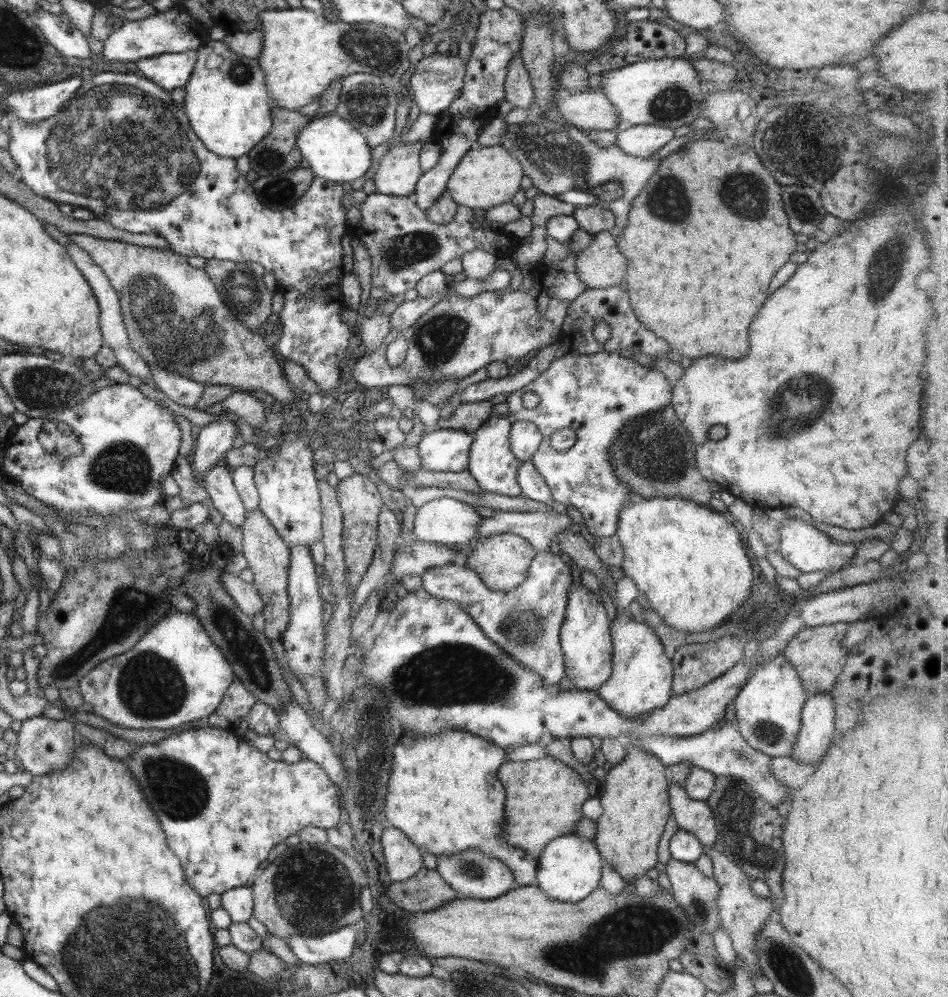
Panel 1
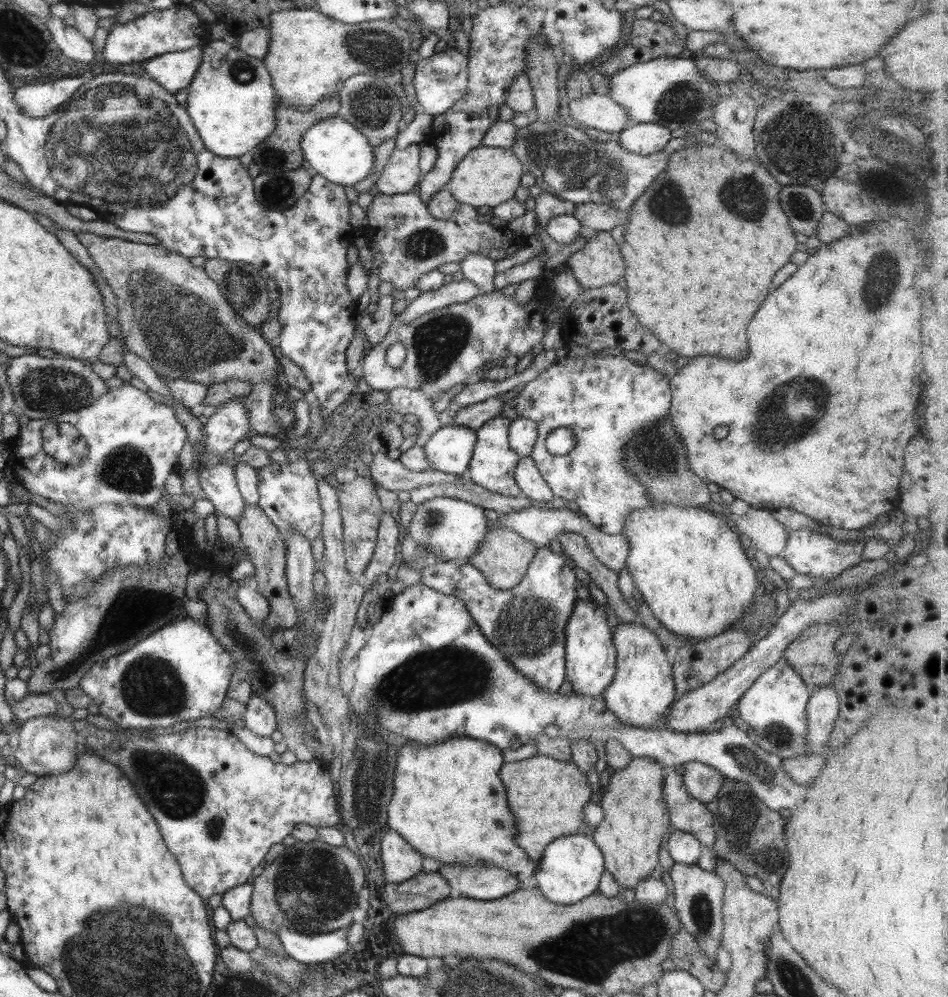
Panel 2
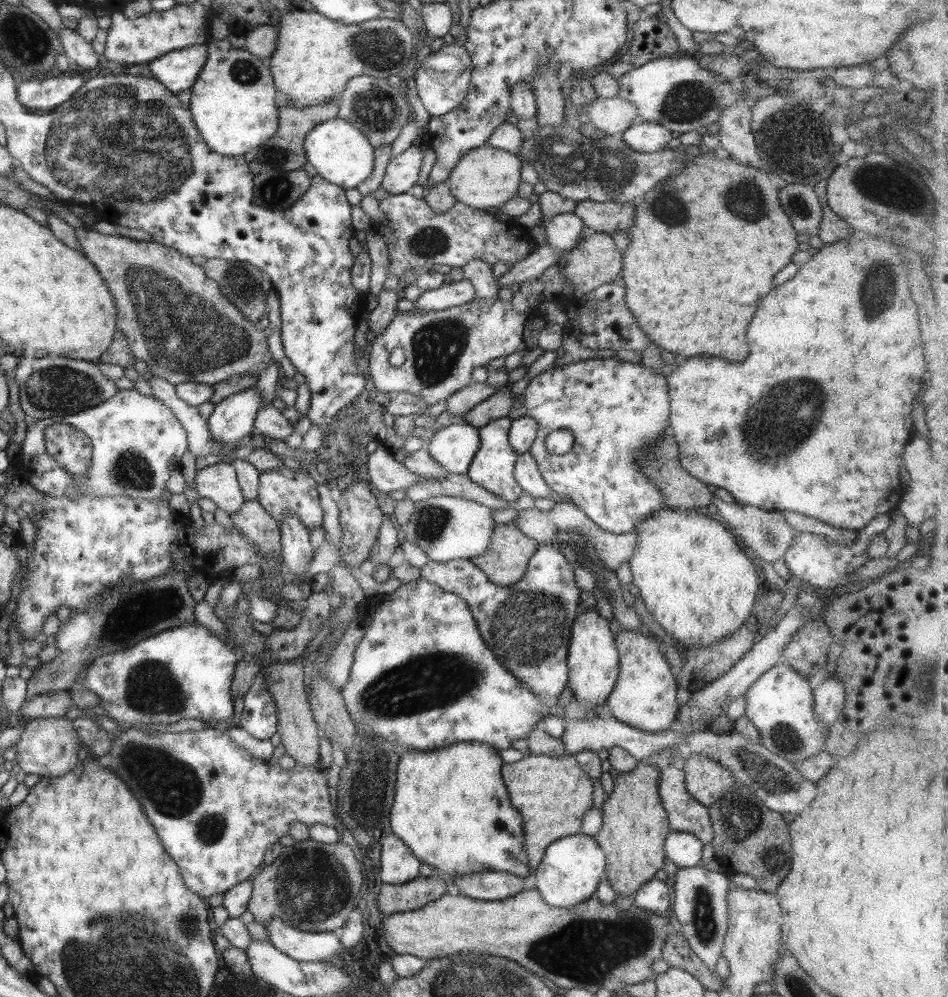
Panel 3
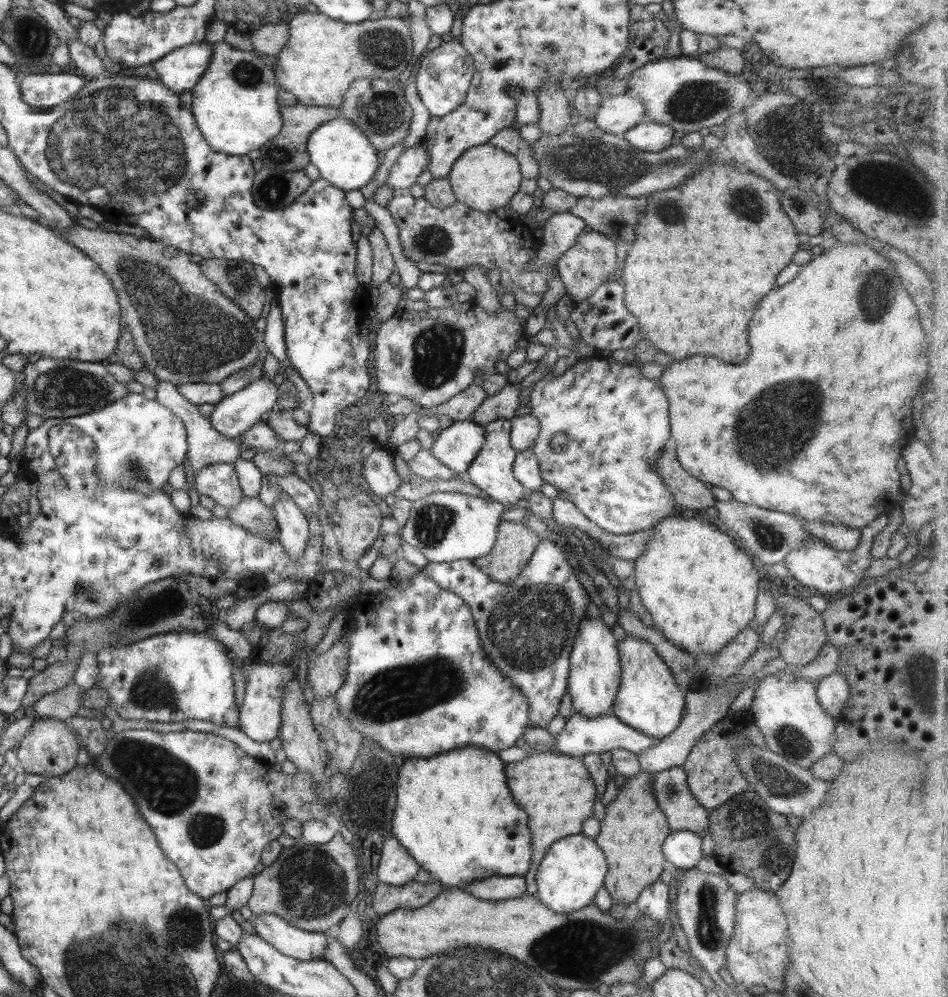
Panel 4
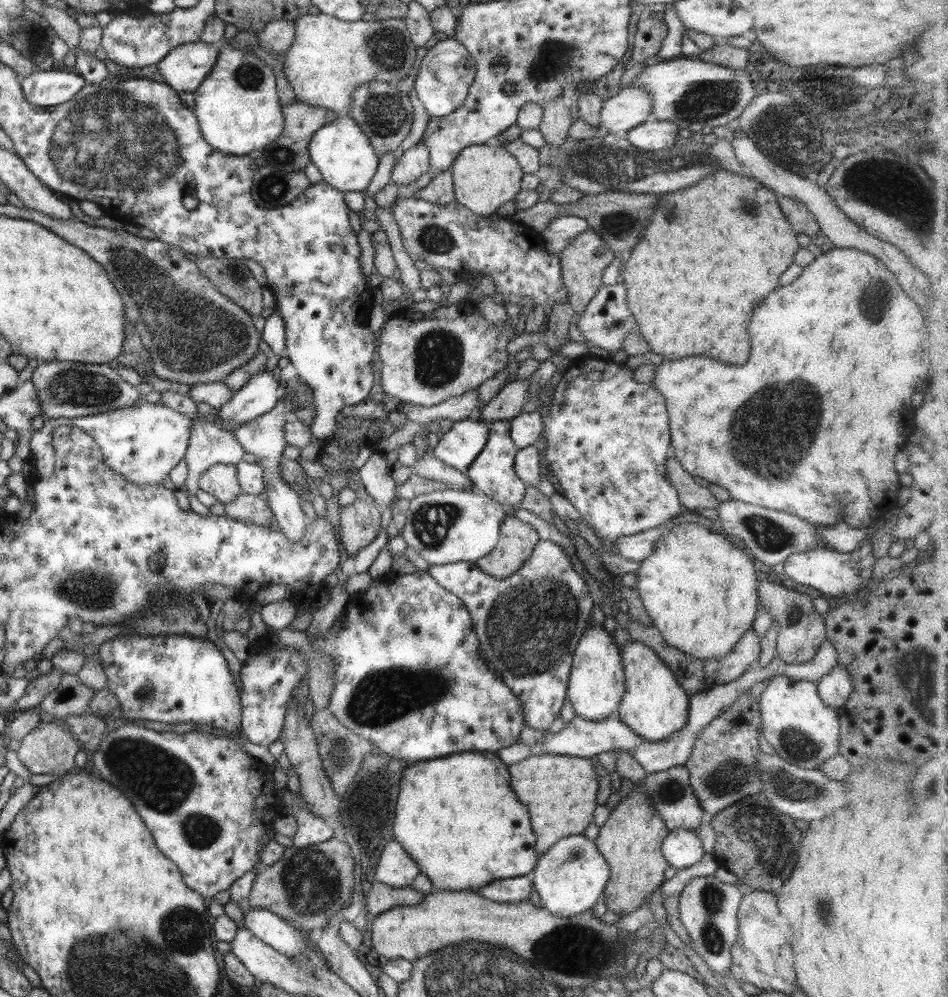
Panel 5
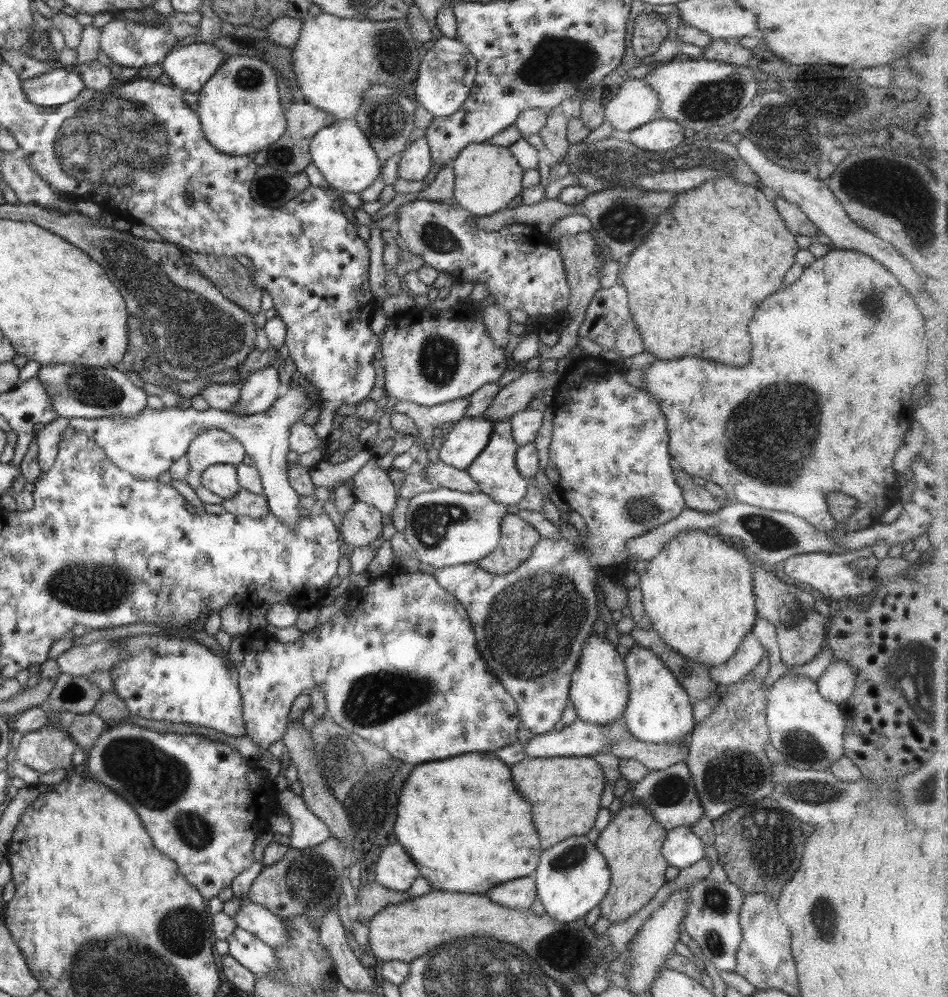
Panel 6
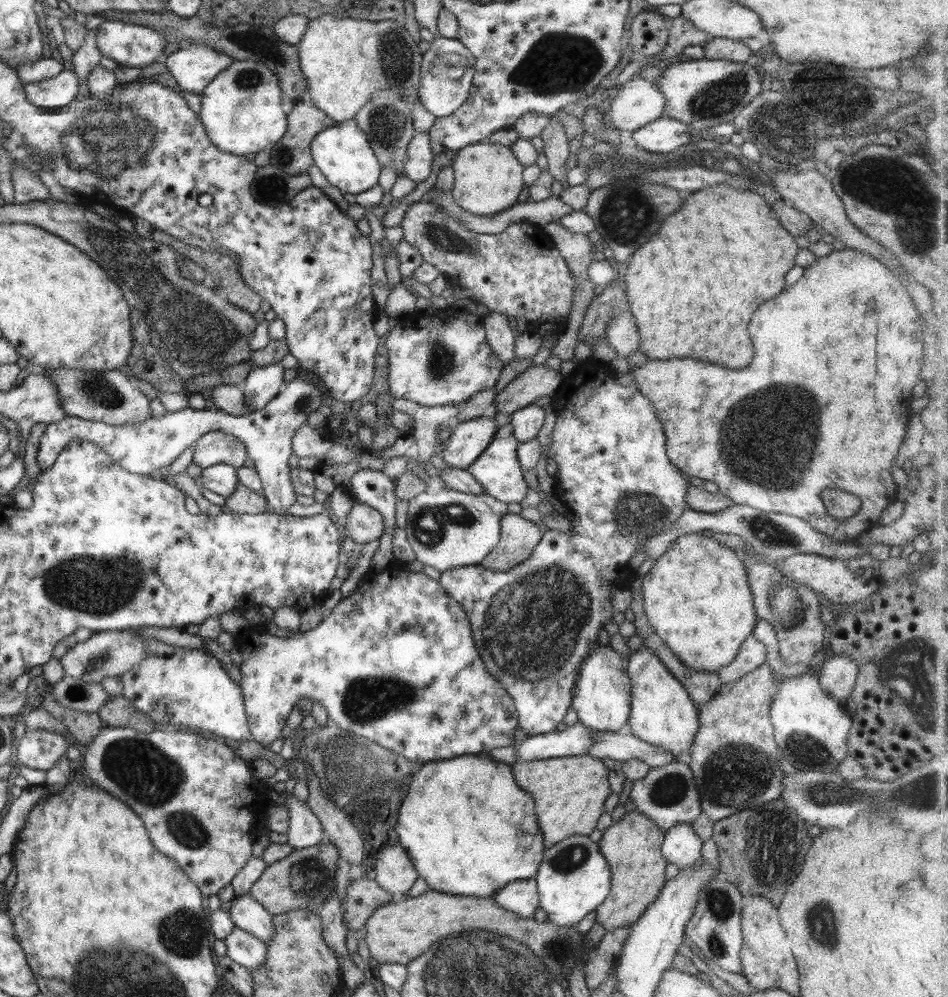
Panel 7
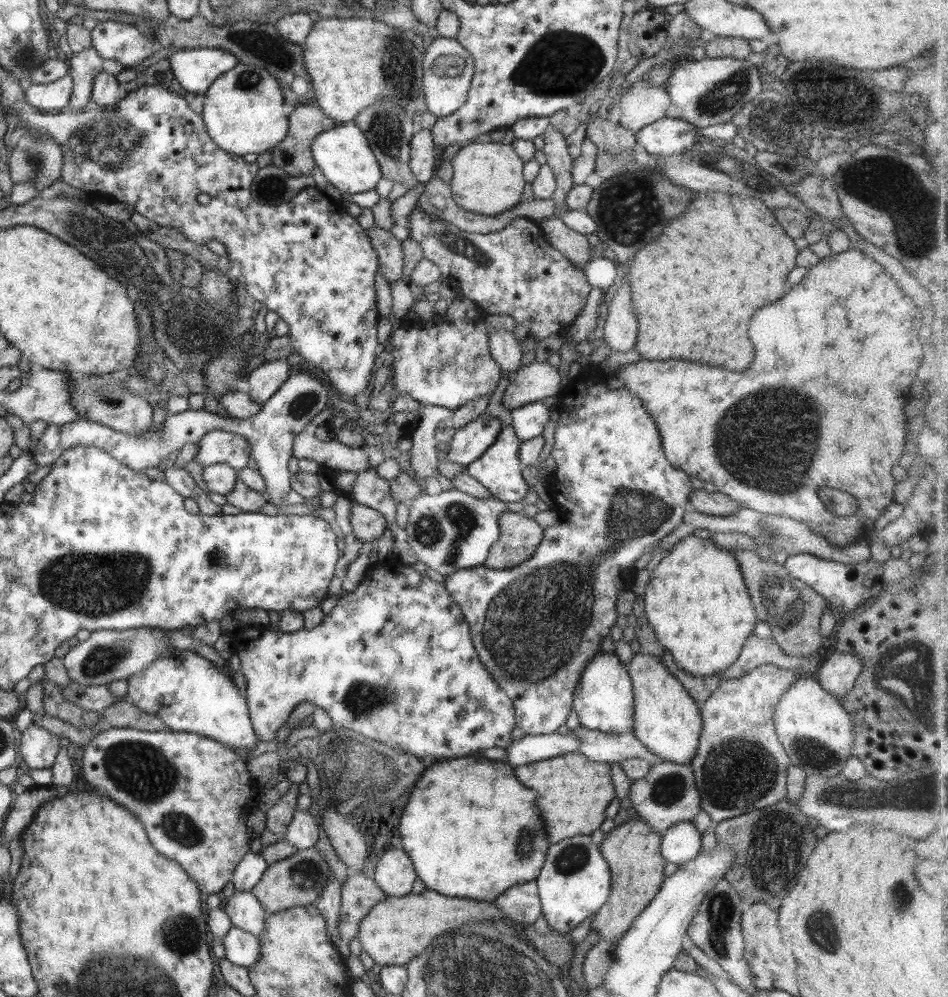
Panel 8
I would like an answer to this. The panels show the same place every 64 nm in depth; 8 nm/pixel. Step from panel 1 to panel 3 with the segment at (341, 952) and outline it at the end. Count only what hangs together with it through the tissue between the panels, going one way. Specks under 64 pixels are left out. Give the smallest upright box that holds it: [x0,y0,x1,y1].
[265,919,344,961]

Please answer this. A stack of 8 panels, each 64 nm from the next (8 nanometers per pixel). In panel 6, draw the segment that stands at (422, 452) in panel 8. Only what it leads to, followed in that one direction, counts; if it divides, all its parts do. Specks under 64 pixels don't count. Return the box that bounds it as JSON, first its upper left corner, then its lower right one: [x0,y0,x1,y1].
[393,396,470,451]

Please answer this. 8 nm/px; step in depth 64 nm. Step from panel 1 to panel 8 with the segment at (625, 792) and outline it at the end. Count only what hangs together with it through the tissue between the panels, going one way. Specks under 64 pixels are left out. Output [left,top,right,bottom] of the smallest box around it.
[591,818,667,941]

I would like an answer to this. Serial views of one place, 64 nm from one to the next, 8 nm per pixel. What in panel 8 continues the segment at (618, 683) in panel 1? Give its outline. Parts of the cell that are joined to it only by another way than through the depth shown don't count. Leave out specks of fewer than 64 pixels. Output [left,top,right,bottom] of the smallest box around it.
[626,652,703,764]

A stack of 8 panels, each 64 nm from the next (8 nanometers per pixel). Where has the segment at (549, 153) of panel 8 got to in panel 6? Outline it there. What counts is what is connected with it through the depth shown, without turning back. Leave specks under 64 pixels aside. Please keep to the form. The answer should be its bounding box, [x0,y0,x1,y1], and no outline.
[539,104,570,163]

